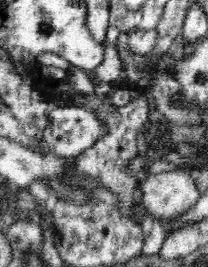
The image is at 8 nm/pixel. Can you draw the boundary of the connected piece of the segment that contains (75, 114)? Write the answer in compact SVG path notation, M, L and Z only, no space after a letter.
M52 106L43 137L49 153L67 159L89 149L101 135L101 120L89 108Z

